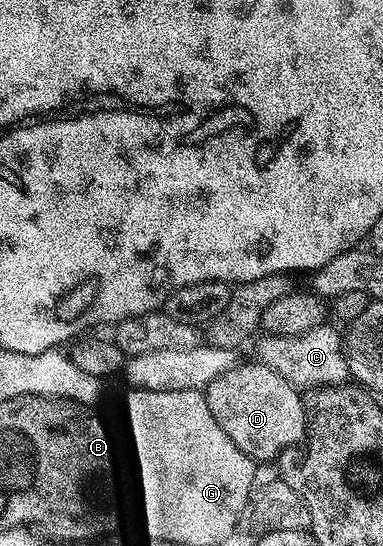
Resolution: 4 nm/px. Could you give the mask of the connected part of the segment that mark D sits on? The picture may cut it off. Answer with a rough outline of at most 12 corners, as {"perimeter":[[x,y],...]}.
{"perimeter":[[238,362],[203,394],[254,461],[307,435],[303,395]]}

